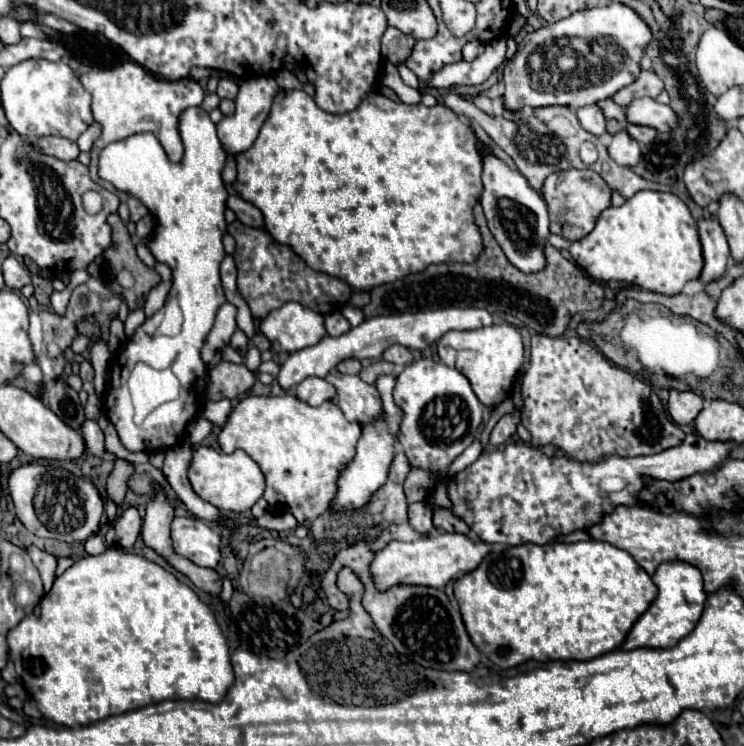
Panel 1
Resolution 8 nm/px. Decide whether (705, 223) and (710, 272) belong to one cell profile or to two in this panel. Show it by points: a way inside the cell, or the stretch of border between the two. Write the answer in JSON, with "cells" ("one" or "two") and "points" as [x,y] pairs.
{"cells":"one","points":[[703,234],[710,267]]}

